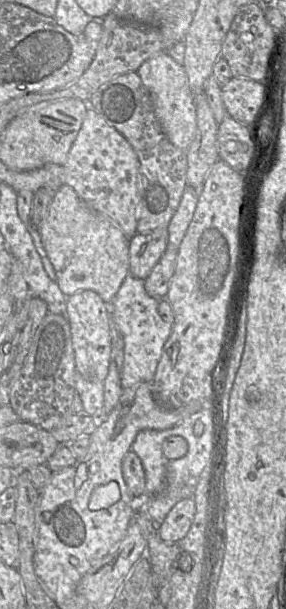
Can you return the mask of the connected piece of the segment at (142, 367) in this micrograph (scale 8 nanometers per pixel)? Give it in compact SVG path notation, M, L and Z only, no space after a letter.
M128 274L122 282L118 292L110 302L111 320L124 341L124 360L120 370L120 384L122 388L128 388L139 383L151 383L159 363L162 349L171 335L172 324L165 321L158 312L159 300L149 296L144 287L144 280Z

